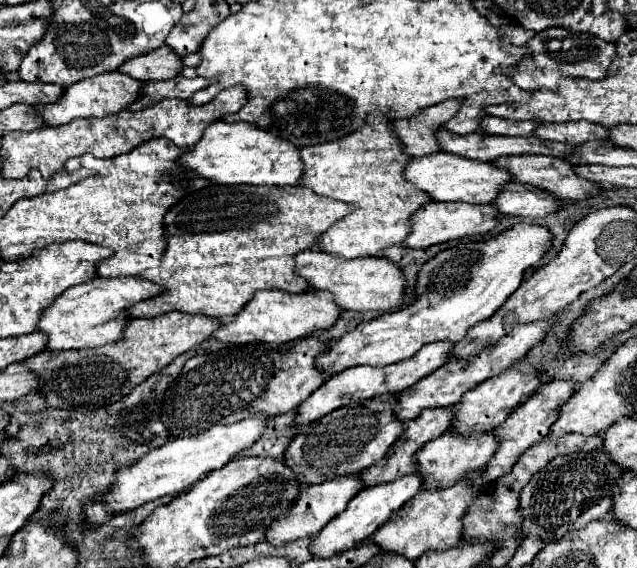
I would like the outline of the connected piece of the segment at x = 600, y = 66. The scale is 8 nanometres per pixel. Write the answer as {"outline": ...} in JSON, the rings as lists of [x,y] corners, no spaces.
{"outline":[[[553,27],[537,33],[527,47],[533,51],[531,57],[527,57],[527,71],[519,65],[517,71],[527,73],[529,79],[513,79],[515,85],[527,91],[535,89],[555,89],[557,81],[563,77],[585,77],[585,79],[601,79],[607,75],[607,69],[611,69],[615,61],[615,41],[601,41],[593,33],[571,33],[571,29]]]}

